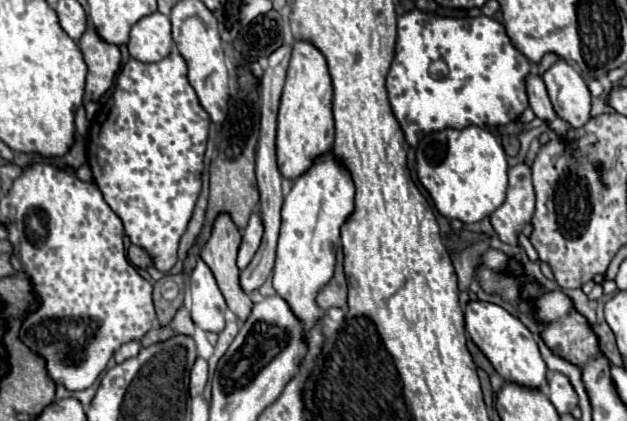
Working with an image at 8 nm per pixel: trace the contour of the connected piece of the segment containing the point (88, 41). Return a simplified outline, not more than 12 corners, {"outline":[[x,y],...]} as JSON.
{"outline":[[92,26],[80,38],[84,100],[98,102],[120,70],[118,46]]}

